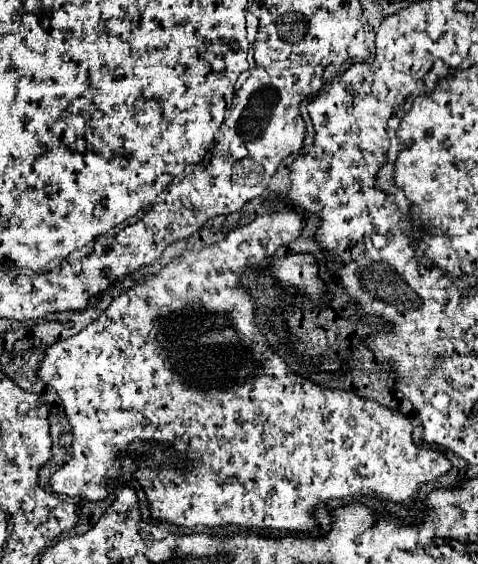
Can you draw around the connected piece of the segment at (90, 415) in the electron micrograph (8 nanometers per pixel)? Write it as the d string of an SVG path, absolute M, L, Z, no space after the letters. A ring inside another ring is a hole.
M289 209L289 211L279 211L279 213L269 213L253 219L251 223L233 229L221 243L205 247L201 251L187 251L185 255L173 259L167 267L163 267L157 275L151 275L145 279L145 283L135 285L133 289L125 291L117 299L111 301L111 305L101 313L97 321L87 325L81 333L55 341L53 345L47 347L45 361L39 369L39 379L53 387L65 405L67 419L73 427L73 459L63 465L63 469L55 471L51 477L51 488L57 493L65 495L81 495L89 501L101 501L108 496L105 471L112 467L117 457L122 452L128 452L129 446L135 439L147 441L165 441L173 445L181 455L191 461L191 471L181 471L175 469L173 465L161 467L161 469L151 469L151 467L141 467L137 469L137 481L143 487L147 499L151 501L151 515L153 519L173 523L177 527L227 527L227 525L237 525L241 529L283 529L283 531L309 531L315 527L313 519L313 505L319 505L325 499L345 499L347 495L375 495L383 499L393 499L397 503L409 505L413 501L415 491L423 483L433 483L439 479L439 475L447 473L451 469L449 459L431 447L417 447L413 443L413 425L407 421L405 415L399 411L391 411L375 401L357 397L349 391L341 389L325 389L319 385L313 385L311 381L299 377L289 365L285 363L283 357L279 357L271 347L265 343L265 335L255 327L255 315L253 315L253 299L251 295L237 285L237 277L245 267L249 267L249 257L257 257L257 261L263 261L265 257L271 257L279 247L287 245L289 241L295 241L305 227L305 215Z

